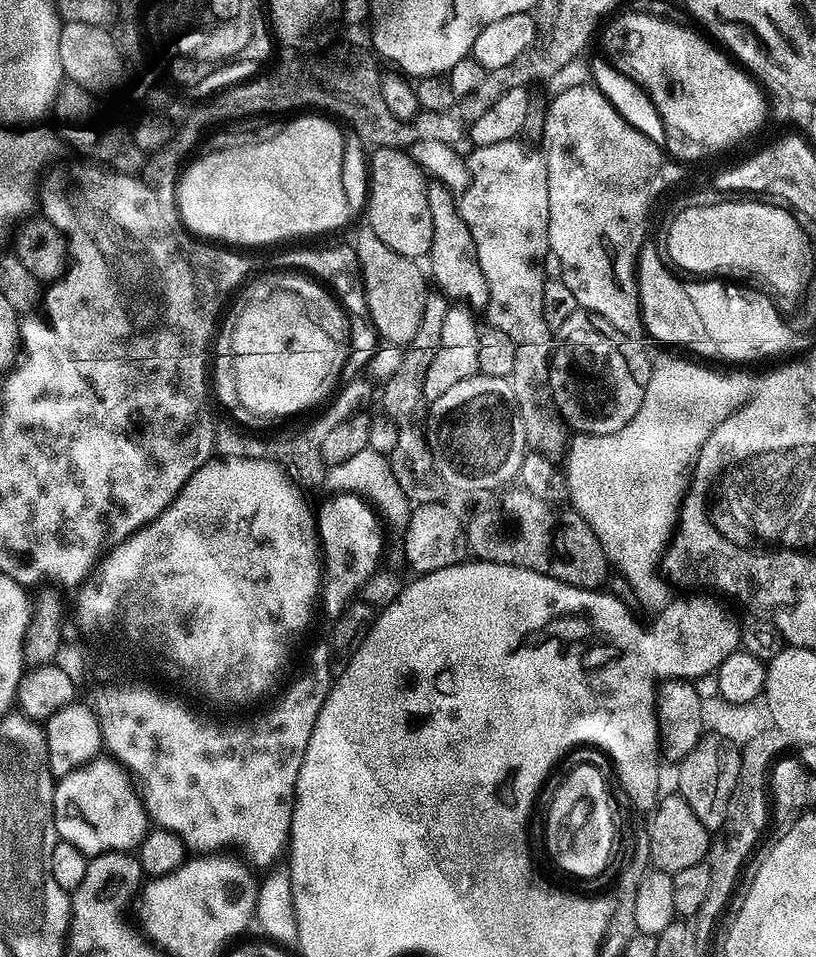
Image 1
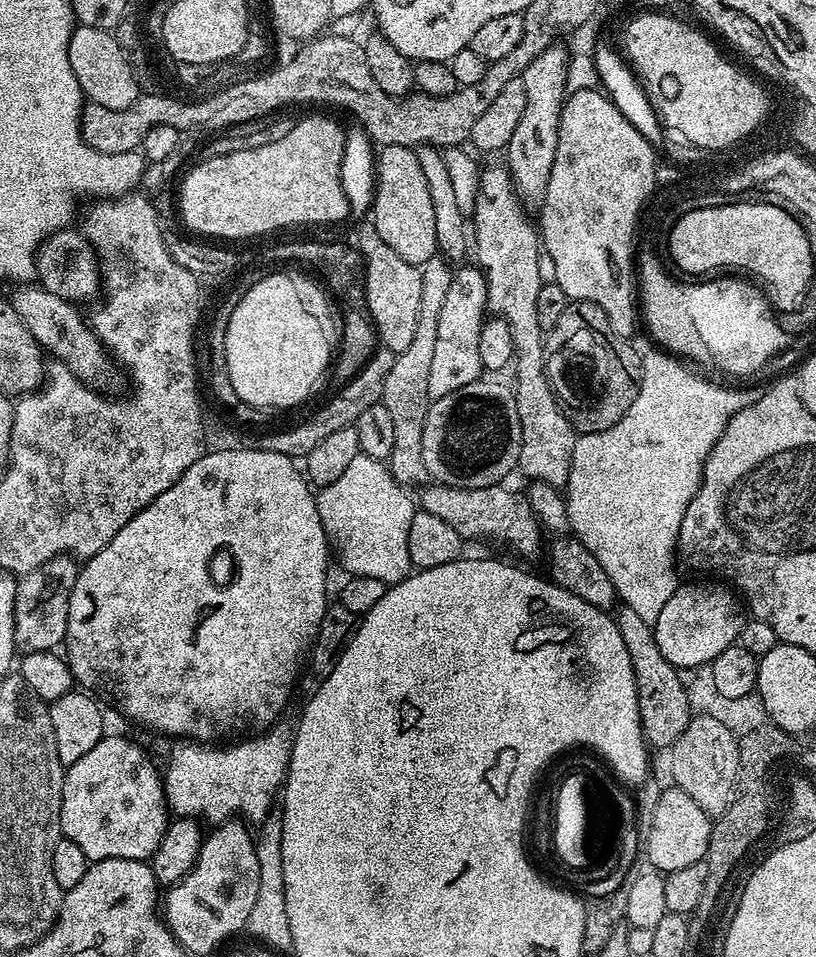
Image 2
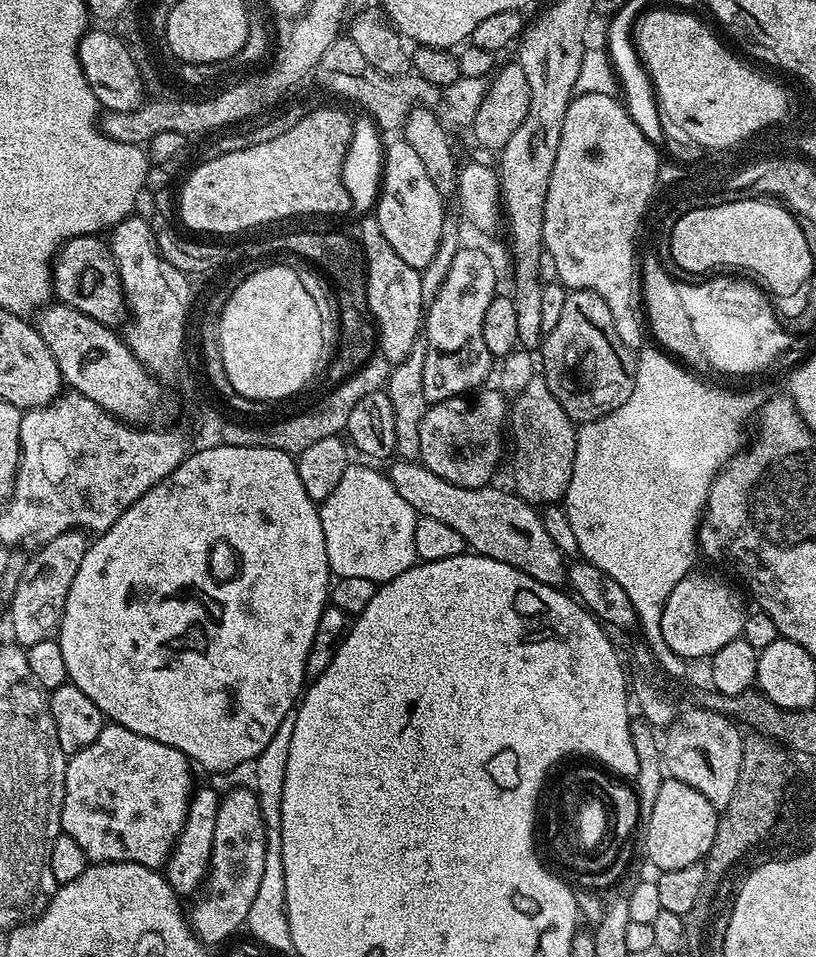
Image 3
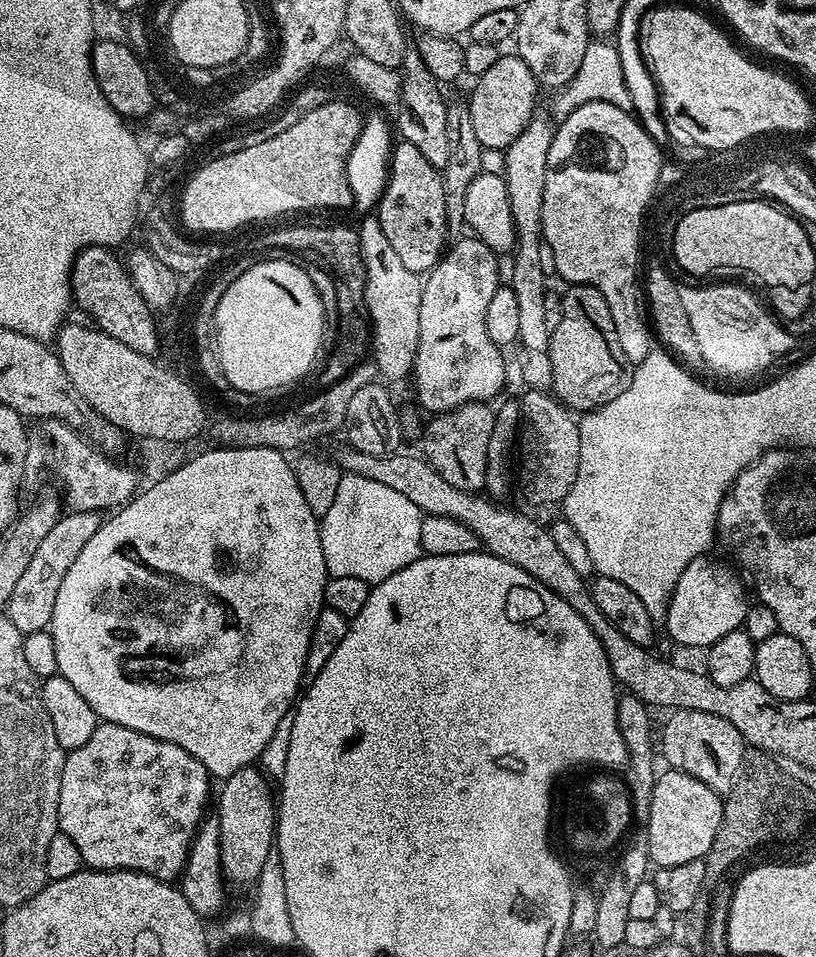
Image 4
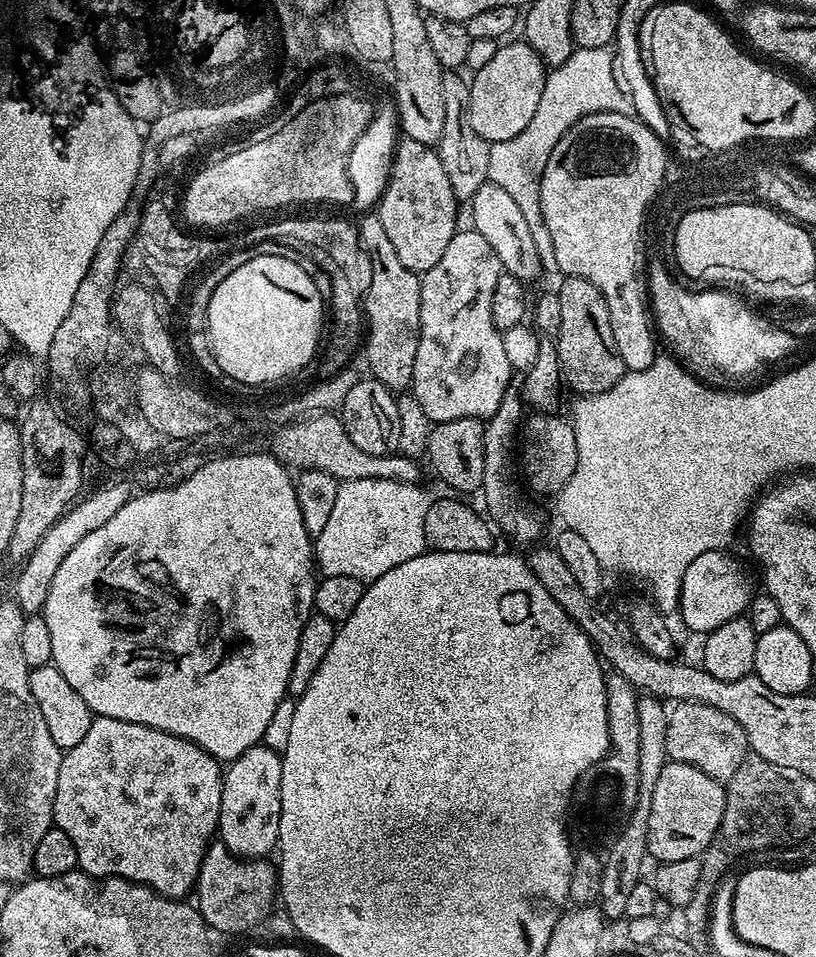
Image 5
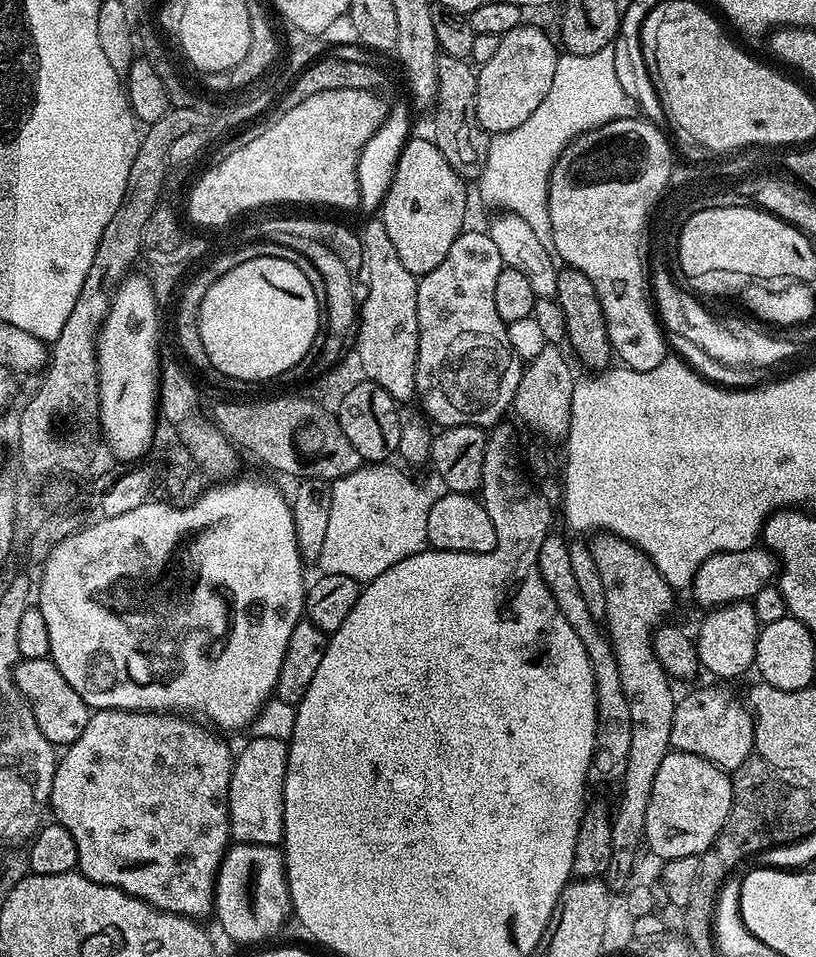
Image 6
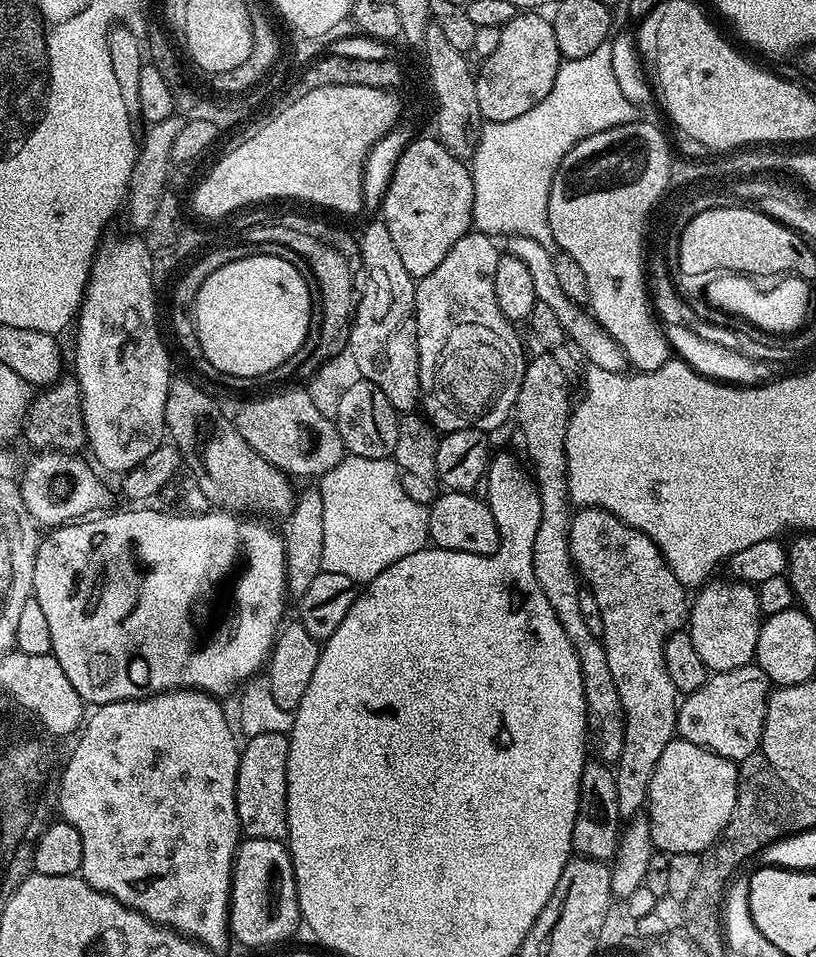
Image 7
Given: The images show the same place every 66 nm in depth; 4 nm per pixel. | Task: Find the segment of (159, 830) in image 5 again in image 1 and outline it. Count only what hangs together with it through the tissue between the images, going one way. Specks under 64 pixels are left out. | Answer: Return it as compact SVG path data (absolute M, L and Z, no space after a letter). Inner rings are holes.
M104 759L91 760L78 770L59 777L54 790L57 837L70 842L70 846L78 846L78 850L89 858L104 852L131 853L139 849L150 831L148 809L134 787L128 768L118 759Z

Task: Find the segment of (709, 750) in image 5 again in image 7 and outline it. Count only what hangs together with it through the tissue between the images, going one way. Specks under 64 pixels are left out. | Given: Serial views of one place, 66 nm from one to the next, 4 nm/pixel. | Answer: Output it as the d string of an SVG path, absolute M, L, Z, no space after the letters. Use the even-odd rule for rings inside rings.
M755 662L734 670L711 673L701 688L687 693L679 701L676 736L694 742L694 746L709 748L714 754L733 762L757 755L769 695L768 675Z

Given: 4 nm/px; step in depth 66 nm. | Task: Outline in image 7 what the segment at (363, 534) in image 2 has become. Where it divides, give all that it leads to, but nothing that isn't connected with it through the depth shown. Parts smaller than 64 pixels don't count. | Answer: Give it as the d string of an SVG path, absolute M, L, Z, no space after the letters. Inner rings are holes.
M345 455L332 470L319 477L318 487L322 494L322 569L367 582L378 578L394 562L402 562L402 558L429 547L429 505L419 504L406 494L394 459Z

